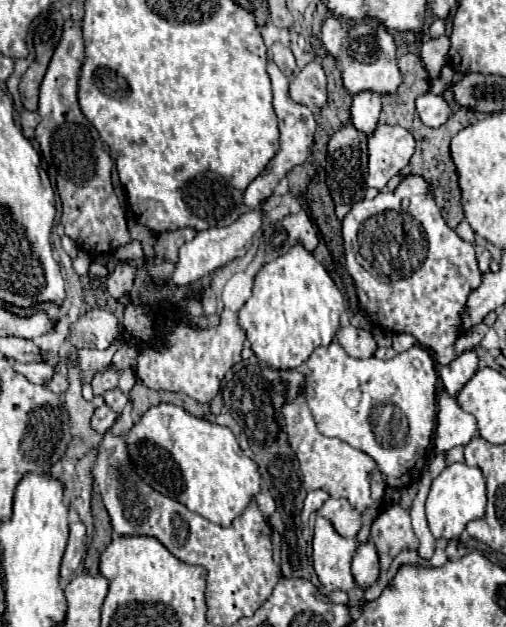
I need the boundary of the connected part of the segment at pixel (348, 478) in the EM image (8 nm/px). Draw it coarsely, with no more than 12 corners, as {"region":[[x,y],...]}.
{"region":[[302,393],[282,405],[306,491],[372,505],[368,453],[318,433]]}

